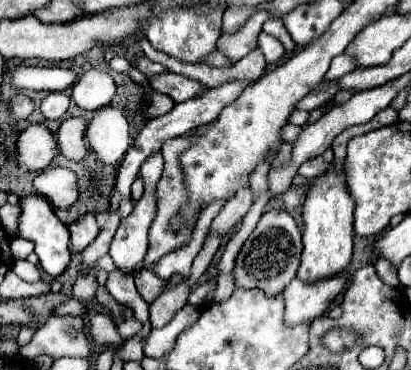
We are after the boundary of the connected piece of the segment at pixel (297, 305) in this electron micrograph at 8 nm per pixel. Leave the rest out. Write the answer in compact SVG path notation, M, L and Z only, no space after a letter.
M338 275L334 279L322 279L316 283L302 283L298 277L284 289L284 323L300 325L316 317L322 317L334 297L342 291L346 279Z

